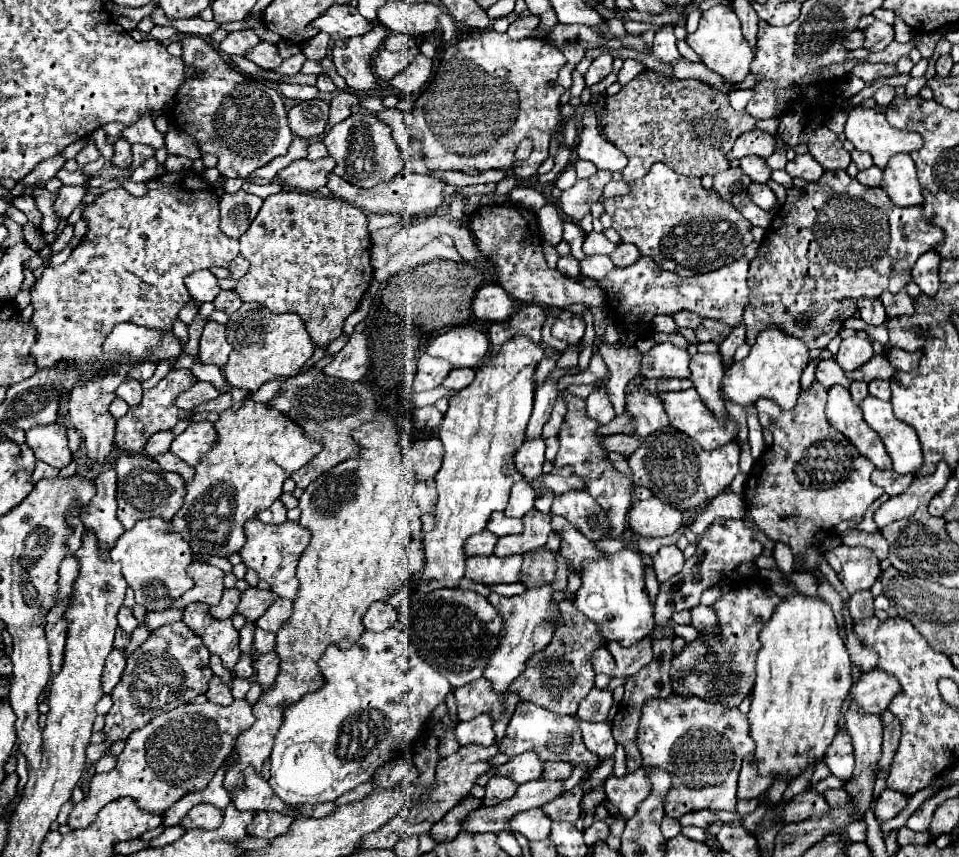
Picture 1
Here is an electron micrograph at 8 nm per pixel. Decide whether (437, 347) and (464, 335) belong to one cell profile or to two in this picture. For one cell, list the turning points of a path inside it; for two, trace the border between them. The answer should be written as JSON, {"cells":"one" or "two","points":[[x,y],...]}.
{"cells":"one","points":[[462,342]]}

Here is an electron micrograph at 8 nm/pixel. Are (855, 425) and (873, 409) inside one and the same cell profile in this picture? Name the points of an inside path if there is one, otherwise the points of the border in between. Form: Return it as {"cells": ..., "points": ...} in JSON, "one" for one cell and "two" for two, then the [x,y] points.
{"cells":"two","points":[[860,405],[865,422],[881,437],[891,457],[893,469]]}

